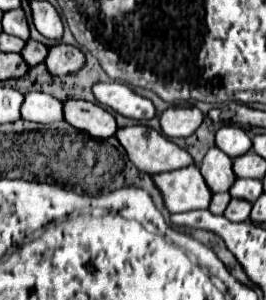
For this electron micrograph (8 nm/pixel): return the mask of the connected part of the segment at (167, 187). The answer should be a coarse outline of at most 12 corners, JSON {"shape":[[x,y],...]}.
{"shape":[[195,165],[153,175],[169,213],[209,207]]}

